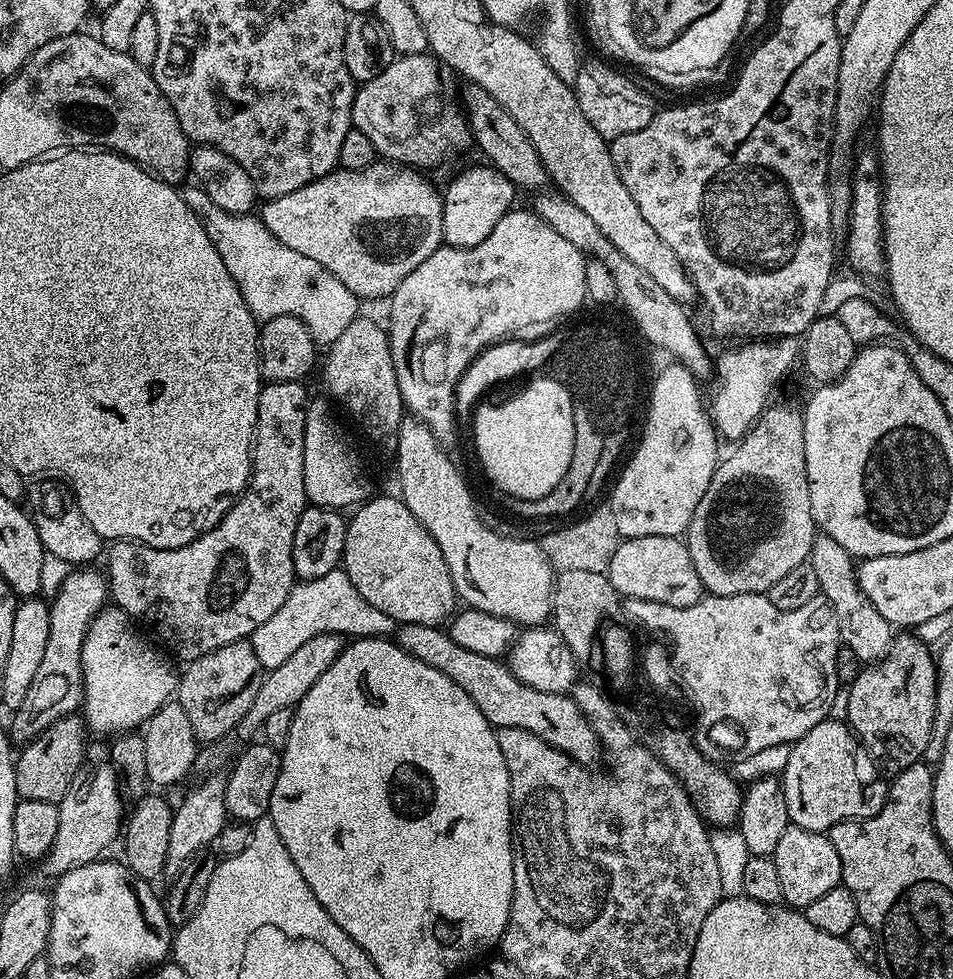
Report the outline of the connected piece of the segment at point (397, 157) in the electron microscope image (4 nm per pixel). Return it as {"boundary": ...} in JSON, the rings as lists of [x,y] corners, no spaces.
{"boundary":[[[428,52],[397,55],[374,78],[363,81],[352,103],[352,126],[374,142],[377,157],[417,170],[436,168],[470,144],[468,118],[440,73],[441,61]]]}

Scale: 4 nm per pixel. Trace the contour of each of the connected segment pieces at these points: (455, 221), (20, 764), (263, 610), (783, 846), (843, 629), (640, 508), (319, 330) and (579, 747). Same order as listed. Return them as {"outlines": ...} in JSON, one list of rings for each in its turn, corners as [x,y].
{"outlines":[[[[468,168],[460,172],[443,189],[444,213],[442,214],[442,234],[444,244],[450,248],[469,248],[478,246],[478,242],[486,242],[490,230],[502,222],[507,212],[513,211],[518,195],[515,184],[496,168]]],[[[79,715],[63,716],[54,722],[44,732],[39,732],[33,740],[27,741],[24,748],[19,749],[16,756],[16,779],[14,791],[20,800],[33,800],[34,802],[50,802],[59,804],[70,790],[70,786],[81,775],[80,767],[84,764],[84,734],[86,735],[85,722]]],[[[273,380],[265,383],[260,390],[258,398],[258,418],[256,419],[256,438],[252,445],[252,477],[248,480],[248,486],[240,493],[232,509],[224,513],[219,524],[209,527],[208,531],[202,532],[196,540],[187,541],[180,548],[151,548],[149,544],[137,544],[131,540],[118,540],[107,549],[108,568],[106,567],[106,579],[111,599],[115,607],[124,611],[133,621],[145,624],[153,628],[162,639],[168,643],[167,651],[173,657],[181,656],[184,662],[191,662],[226,646],[230,642],[243,640],[251,636],[252,632],[262,626],[268,618],[277,613],[278,608],[286,601],[291,593],[291,588],[296,580],[294,570],[294,558],[292,547],[294,546],[294,530],[298,526],[298,518],[302,510],[309,503],[303,482],[303,430],[306,429],[307,408],[310,401],[310,393],[304,389],[305,385],[299,380]]],[[[789,826],[778,846],[774,846],[771,858],[782,885],[782,901],[793,910],[803,910],[822,894],[841,887],[842,862],[838,862],[838,850],[834,850],[831,839],[823,832]]],[[[820,534],[817,535],[812,547],[810,563],[814,574],[818,574],[823,599],[827,600],[838,618],[843,647],[847,651],[849,648],[858,659],[864,660],[860,662],[875,662],[882,659],[892,644],[894,629],[890,622],[886,622],[886,618],[882,618],[882,614],[878,614],[878,610],[874,610],[874,602],[870,602],[866,594],[862,594],[856,581],[854,557],[842,550],[842,546],[834,542],[834,538]]],[[[678,362],[669,365],[657,374],[656,380],[654,376],[651,381],[648,415],[644,417],[639,433],[640,452],[633,454],[632,461],[625,466],[624,473],[612,488],[610,503],[615,525],[618,526],[618,534],[625,540],[647,536],[683,537],[690,526],[690,518],[694,518],[694,510],[698,510],[698,502],[702,502],[702,494],[706,494],[706,486],[710,486],[710,478],[716,473],[718,433],[712,424],[705,397],[704,400],[700,397],[701,385]]],[[[199,186],[183,189],[182,195],[186,206],[190,206],[190,210],[194,210],[196,217],[202,222],[206,234],[210,234],[210,242],[214,242],[218,250],[218,258],[222,258],[226,270],[230,270],[230,278],[234,278],[238,290],[242,290],[242,298],[257,321],[293,316],[308,327],[308,333],[312,335],[317,345],[327,346],[341,337],[342,330],[346,330],[346,326],[350,326],[350,322],[356,320],[362,307],[357,296],[346,290],[346,286],[342,286],[342,282],[338,282],[338,278],[334,278],[330,270],[318,266],[314,258],[305,258],[304,255],[290,250],[290,246],[282,246],[282,242],[278,242],[278,238],[274,238],[274,234],[266,230],[259,215],[222,210],[222,206],[217,206],[210,198],[210,194],[206,194],[206,190]]],[[[401,624],[394,633],[394,642],[406,650],[406,654],[418,658],[418,662],[434,666],[438,674],[446,674],[454,686],[462,686],[462,690],[470,694],[470,702],[482,710],[493,728],[526,730],[585,766],[595,765],[595,760],[601,759],[600,736],[590,726],[580,707],[572,701],[571,695],[534,690],[534,686],[518,682],[503,659],[465,650],[454,642],[454,638],[450,638],[447,630],[434,624]]]]}

